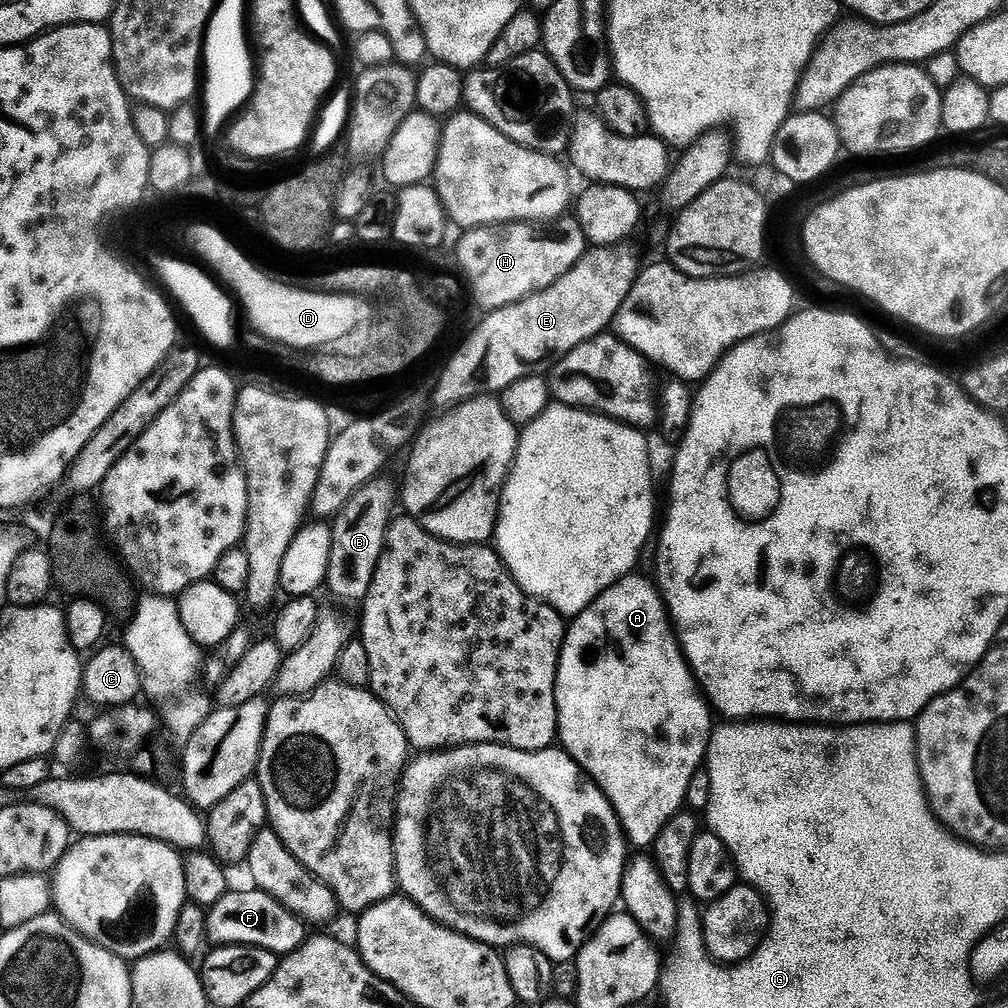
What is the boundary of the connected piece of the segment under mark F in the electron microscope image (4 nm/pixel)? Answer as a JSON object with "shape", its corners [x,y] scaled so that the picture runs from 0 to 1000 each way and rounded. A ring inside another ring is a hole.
{"shape":[[[228,883],[205,902],[205,936],[210,938],[263,940],[275,946],[285,946],[298,939],[304,932],[303,914],[287,901],[280,900],[271,889],[257,883],[249,884]]]}

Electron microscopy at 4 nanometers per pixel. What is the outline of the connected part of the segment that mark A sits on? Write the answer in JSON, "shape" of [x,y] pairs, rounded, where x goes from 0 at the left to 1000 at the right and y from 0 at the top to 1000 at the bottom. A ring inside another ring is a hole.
{"shape":[[[628,569],[619,571],[612,579],[605,581],[574,611],[563,620],[560,640],[556,646],[556,660],[552,670],[552,703],[554,704],[554,734],[562,743],[563,749],[570,752],[571,757],[583,767],[584,770],[594,771],[595,761],[599,758],[599,750],[603,753],[603,762],[607,771],[601,777],[601,789],[611,809],[615,811],[615,817],[619,820],[619,828],[626,840],[631,843],[643,843],[648,840],[657,827],[657,823],[669,812],[672,806],[680,801],[683,793],[683,781],[679,778],[679,663],[683,655],[679,645],[675,642],[673,628],[663,609],[663,600],[660,599],[655,584],[646,574]],[[595,738],[603,738],[598,746]]]}

